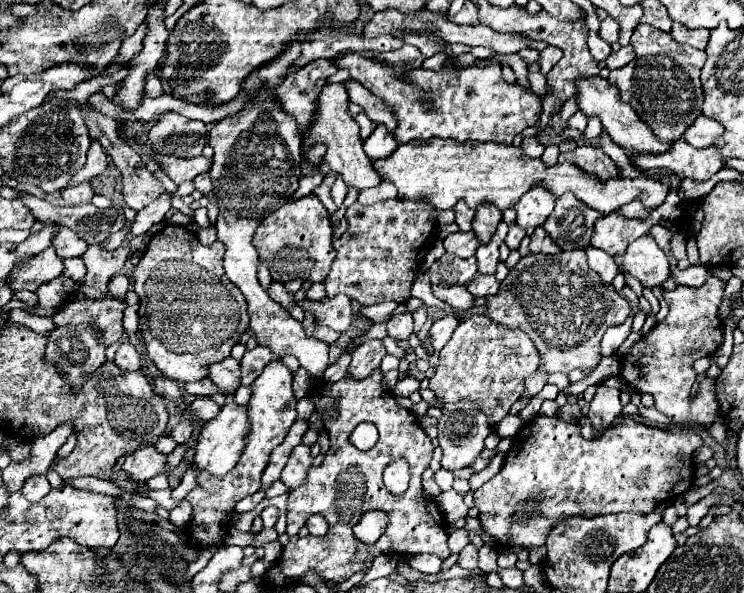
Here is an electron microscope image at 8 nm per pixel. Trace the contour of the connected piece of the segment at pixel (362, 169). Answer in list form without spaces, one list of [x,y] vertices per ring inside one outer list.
[[[328,83],[318,99],[320,111],[316,115],[316,123],[308,129],[308,135],[304,137],[302,143],[302,151],[306,151],[308,147],[316,145],[316,143],[324,143],[328,147],[328,153],[324,155],[322,165],[318,167],[320,173],[328,173],[328,171],[336,171],[346,187],[352,187],[356,191],[368,189],[368,187],[376,187],[380,185],[380,175],[376,173],[376,169],[372,167],[372,161],[364,155],[362,149],[362,139],[358,135],[358,123],[352,119],[352,115],[348,115],[348,93],[344,83]]]

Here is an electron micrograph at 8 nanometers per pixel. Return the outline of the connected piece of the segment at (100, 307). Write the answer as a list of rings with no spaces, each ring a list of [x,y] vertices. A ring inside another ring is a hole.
[[[72,299],[68,303],[64,303],[60,307],[60,311],[52,317],[52,321],[56,325],[78,325],[78,323],[96,323],[100,327],[102,333],[102,343],[104,345],[112,345],[116,341],[120,341],[124,327],[122,327],[122,317],[124,317],[124,309],[126,303],[124,301],[116,301],[116,299],[102,299],[102,301],[88,301],[88,299]]]

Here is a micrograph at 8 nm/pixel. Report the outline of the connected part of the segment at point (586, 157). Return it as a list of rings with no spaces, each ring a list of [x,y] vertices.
[[[586,145],[586,147],[576,147],[574,153],[572,153],[572,151],[560,153],[560,161],[576,163],[576,165],[582,167],[584,171],[588,171],[588,173],[600,177],[602,181],[606,181],[606,179],[618,175],[614,161],[612,161],[600,147],[588,147],[588,145]]]

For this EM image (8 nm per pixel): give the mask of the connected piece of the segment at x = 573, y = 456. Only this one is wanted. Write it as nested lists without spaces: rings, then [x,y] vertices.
[[[536,415],[520,433],[512,439],[514,447],[508,451],[502,469],[480,489],[474,491],[474,503],[480,511],[478,519],[482,527],[496,537],[500,547],[538,547],[544,545],[548,531],[558,519],[568,519],[574,515],[596,517],[620,511],[650,513],[654,507],[680,497],[694,483],[694,459],[692,453],[704,445],[700,435],[690,429],[664,431],[656,427],[646,427],[630,417],[624,417],[616,427],[606,429],[600,439],[586,441],[580,435],[578,423],[562,421],[560,417]]]

